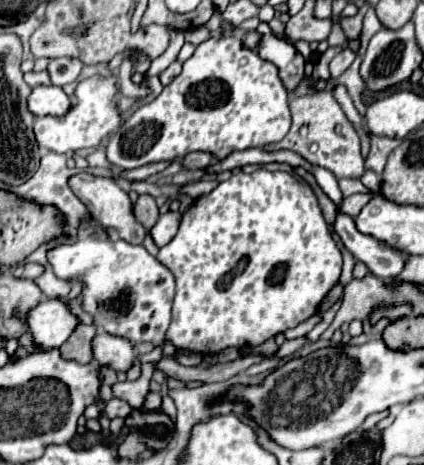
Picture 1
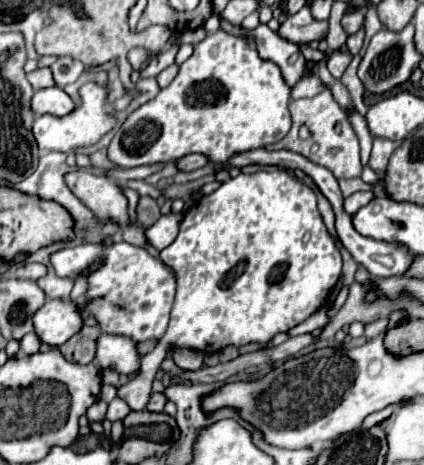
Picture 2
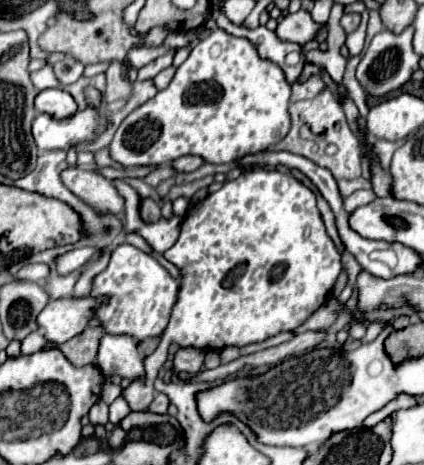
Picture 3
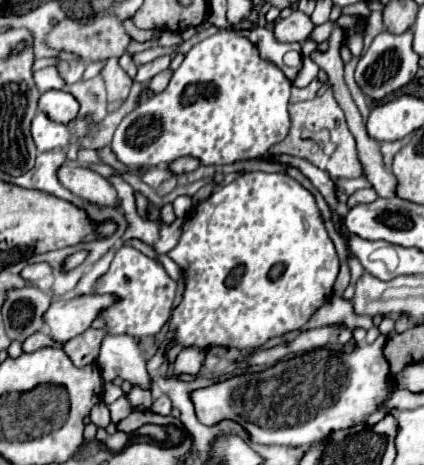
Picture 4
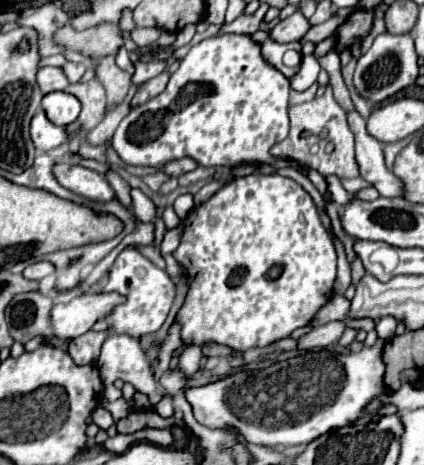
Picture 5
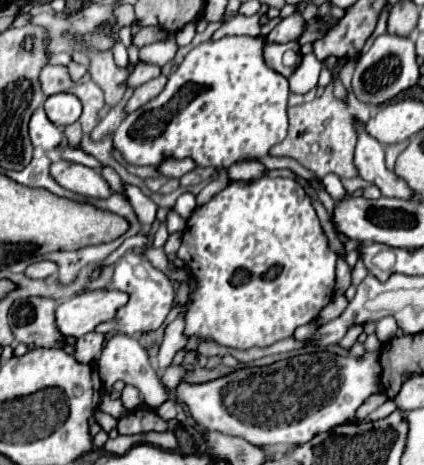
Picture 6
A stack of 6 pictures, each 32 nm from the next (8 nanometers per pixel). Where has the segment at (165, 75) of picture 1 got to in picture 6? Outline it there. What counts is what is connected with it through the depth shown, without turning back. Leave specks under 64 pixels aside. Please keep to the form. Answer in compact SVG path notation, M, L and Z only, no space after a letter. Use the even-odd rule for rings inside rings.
M158 76L158 78L150 80L150 82L142 84L140 88L136 88L132 98L126 102L126 108L124 108L126 116L132 114L134 110L138 110L140 106L144 106L146 102L150 102L152 98L156 98L164 90L164 84L166 84L166 76Z

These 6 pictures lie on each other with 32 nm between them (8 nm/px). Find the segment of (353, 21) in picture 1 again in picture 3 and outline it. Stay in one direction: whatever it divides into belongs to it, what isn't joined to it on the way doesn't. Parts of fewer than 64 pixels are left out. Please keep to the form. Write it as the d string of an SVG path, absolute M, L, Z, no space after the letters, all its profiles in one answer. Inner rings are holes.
M344 14L340 21L340 24L345 29L347 34L355 31L361 22L360 14Z

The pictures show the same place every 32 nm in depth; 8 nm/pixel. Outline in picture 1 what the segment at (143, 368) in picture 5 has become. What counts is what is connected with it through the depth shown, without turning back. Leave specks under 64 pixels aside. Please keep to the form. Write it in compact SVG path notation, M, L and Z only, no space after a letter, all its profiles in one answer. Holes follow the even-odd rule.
M100 332L92 340L92 346L94 346L94 360L98 360L100 366L114 368L116 372L128 372L138 360L134 344L120 336Z

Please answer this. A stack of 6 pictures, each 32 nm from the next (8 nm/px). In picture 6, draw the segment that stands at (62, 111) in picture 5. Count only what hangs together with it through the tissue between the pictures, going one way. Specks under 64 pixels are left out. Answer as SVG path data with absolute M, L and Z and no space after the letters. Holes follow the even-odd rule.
M54 94L46 98L44 110L56 126L70 126L82 114L82 104L74 94Z

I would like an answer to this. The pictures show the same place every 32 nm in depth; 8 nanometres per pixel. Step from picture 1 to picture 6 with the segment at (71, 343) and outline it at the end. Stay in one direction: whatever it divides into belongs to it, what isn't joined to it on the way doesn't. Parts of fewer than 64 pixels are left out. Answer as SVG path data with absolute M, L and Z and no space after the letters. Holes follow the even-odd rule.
M90 332L86 336L82 336L76 344L76 352L74 352L74 358L80 360L82 364L90 364L90 362L96 362L100 358L100 348L102 348L102 342L104 342L106 334L96 334L96 332Z

